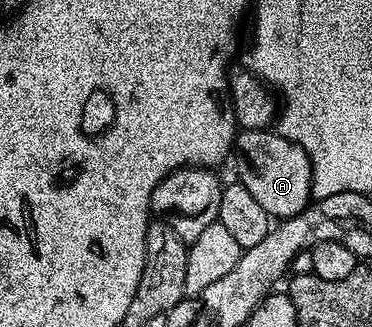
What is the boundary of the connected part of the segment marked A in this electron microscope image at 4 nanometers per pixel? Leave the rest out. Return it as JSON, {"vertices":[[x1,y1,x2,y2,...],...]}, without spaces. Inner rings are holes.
{"vertices":[[242,130,234,138,234,146,232,149,232,161,238,167,237,183,244,186,244,190,248,190,248,194,252,194,252,198,256,198,256,202,260,202,260,206,264,206,264,210,271,218,289,218,300,214,311,203,312,197,310,187,312,186,312,172,310,159,308,154,300,146,296,146,296,142,292,142,288,138,279,136,277,131,263,130]]}

